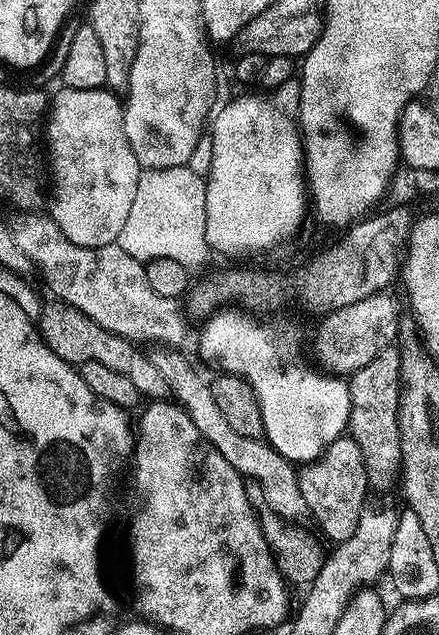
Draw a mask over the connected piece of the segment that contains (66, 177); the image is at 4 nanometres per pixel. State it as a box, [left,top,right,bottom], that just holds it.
[46,88,142,248]

